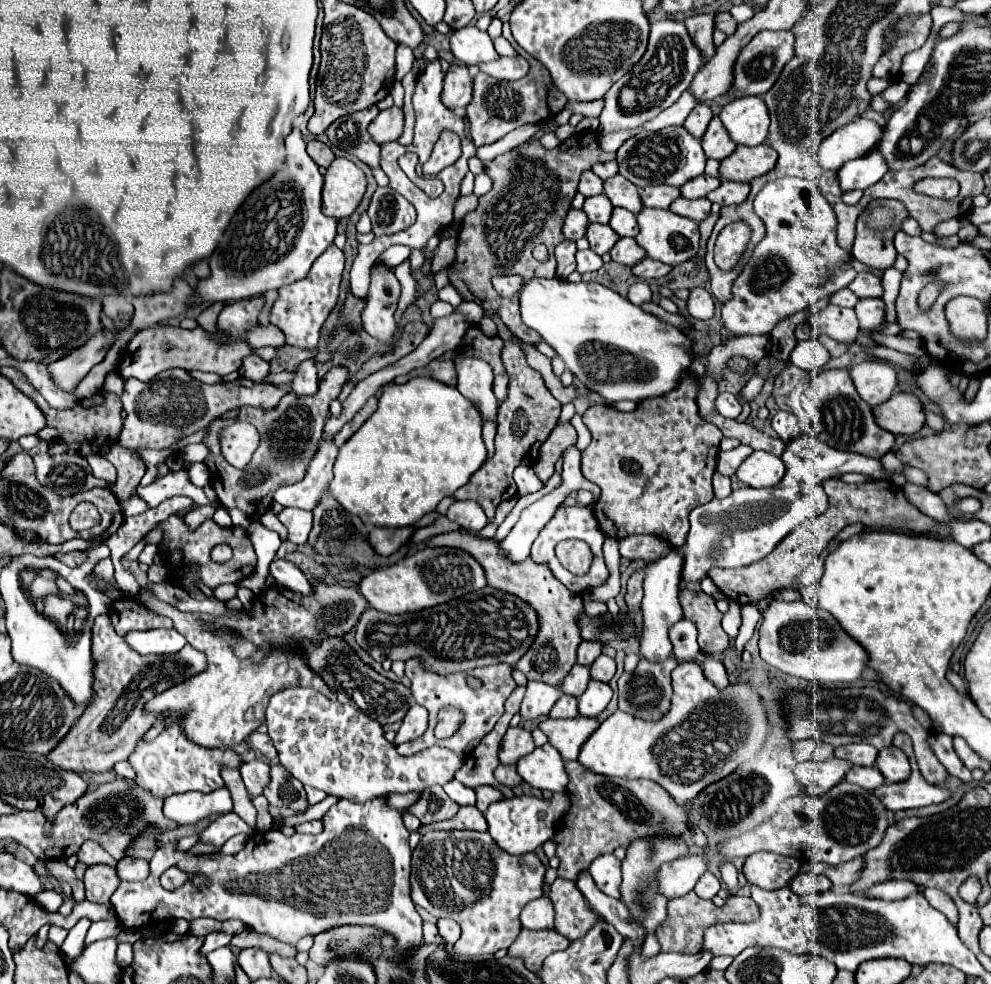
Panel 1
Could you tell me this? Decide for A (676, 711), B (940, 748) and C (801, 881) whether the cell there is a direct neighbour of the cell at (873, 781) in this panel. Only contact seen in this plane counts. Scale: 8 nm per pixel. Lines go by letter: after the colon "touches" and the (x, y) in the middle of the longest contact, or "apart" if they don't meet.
A: apart
B: apart
C: apart

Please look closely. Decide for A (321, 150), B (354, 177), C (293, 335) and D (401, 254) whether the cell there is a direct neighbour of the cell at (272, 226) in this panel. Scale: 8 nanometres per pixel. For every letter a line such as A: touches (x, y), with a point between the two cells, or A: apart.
A: touches (311, 157)
B: touches (321, 203)
C: touches (307, 272)
D: apart

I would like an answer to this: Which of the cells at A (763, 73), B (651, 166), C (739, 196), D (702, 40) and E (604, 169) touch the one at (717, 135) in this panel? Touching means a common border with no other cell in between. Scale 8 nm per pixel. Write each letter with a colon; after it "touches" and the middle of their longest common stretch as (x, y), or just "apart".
A: apart
B: touches (702, 149)
C: apart
D: apart
E: apart

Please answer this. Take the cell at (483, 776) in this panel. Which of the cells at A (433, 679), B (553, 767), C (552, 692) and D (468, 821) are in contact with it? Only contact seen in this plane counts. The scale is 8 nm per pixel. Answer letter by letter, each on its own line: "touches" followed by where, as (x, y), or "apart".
A: touches (501, 714)
B: apart
C: touches (522, 699)
D: apart

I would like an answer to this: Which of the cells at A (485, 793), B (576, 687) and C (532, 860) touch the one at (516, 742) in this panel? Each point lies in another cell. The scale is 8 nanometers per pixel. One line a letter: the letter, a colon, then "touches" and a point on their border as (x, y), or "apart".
A: apart
B: apart
C: apart

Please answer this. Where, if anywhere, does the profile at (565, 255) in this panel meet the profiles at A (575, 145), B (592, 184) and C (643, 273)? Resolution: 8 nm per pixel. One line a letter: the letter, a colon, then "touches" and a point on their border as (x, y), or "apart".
A: touches (554, 251)
B: apart
C: apart

